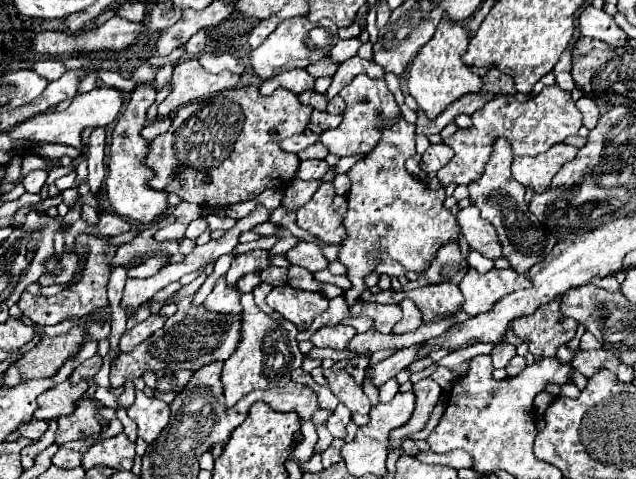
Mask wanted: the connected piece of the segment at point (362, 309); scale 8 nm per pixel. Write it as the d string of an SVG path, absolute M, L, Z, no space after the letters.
M357 302L351 308L353 316L369 316L373 320L373 330L381 334L391 334L393 326L401 320L401 310L397 304L377 304L377 302Z

